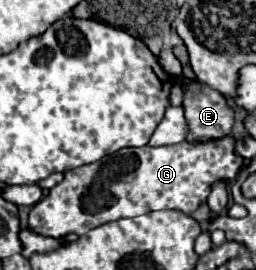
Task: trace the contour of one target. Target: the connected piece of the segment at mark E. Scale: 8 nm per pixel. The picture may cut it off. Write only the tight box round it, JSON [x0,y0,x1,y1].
[184,85,234,141]

